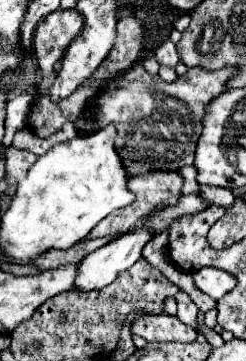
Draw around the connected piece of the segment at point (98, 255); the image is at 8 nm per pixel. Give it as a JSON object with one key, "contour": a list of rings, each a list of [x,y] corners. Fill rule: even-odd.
{"contour":[[[138,228],[132,234],[120,236],[118,240],[102,246],[100,250],[90,252],[76,270],[76,280],[72,290],[88,292],[100,290],[114,282],[114,278],[134,266],[140,260],[140,252],[152,236],[148,230]]]}

